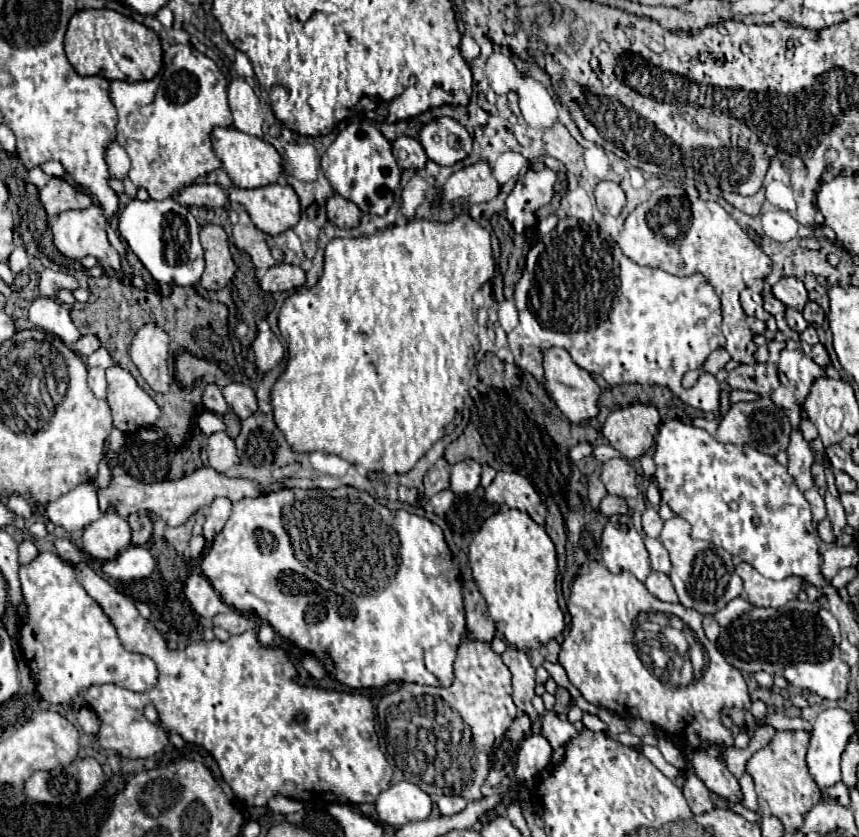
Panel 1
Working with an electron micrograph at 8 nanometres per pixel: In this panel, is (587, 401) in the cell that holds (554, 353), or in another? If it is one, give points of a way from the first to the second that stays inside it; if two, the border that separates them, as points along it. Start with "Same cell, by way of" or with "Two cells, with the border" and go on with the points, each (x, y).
Same cell, by way of (559, 369), (590, 396)

